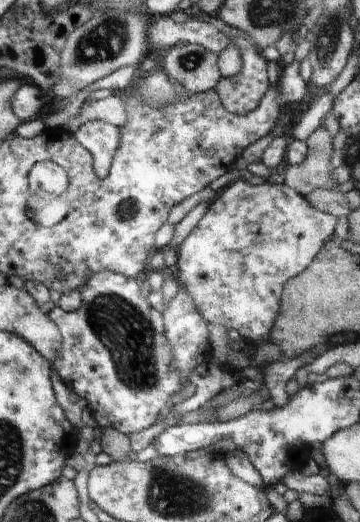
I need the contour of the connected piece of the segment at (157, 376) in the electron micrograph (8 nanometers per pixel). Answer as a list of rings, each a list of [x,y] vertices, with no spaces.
[[[104,269],[82,287],[82,306],[69,313],[52,303],[45,284],[26,281],[24,288],[36,301],[38,308],[55,322],[62,335],[61,349],[52,361],[58,379],[78,396],[86,398],[96,424],[104,429],[115,428],[121,433],[131,435],[156,423],[160,410],[166,407],[170,397],[182,388],[184,376],[175,366],[175,353],[162,324],[163,314],[152,310],[148,302],[140,296],[140,286],[136,284],[136,280],[122,273]]]

